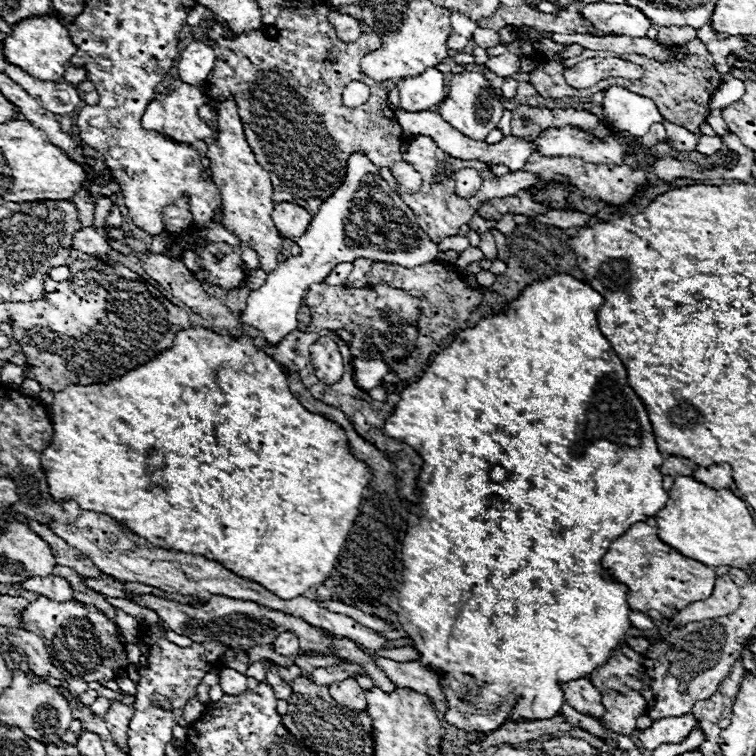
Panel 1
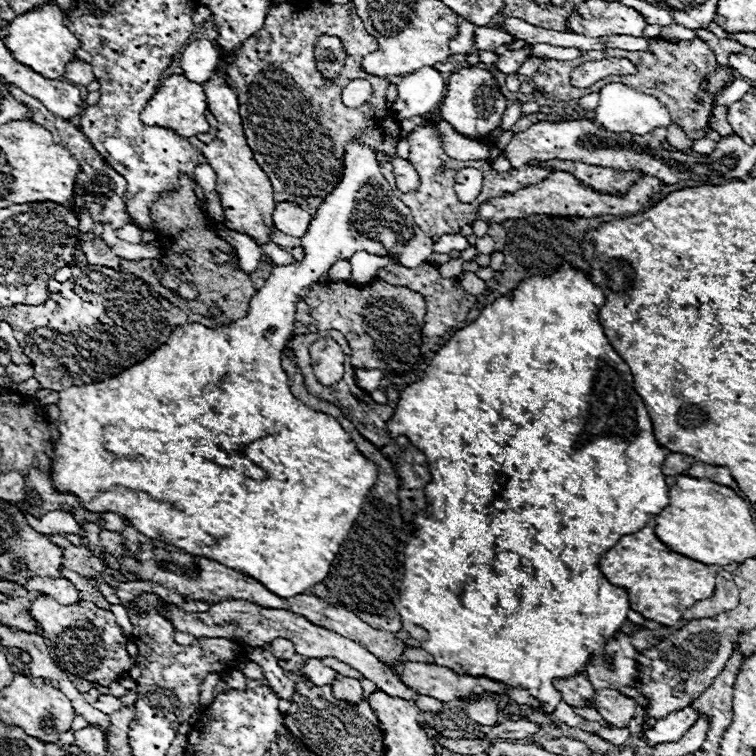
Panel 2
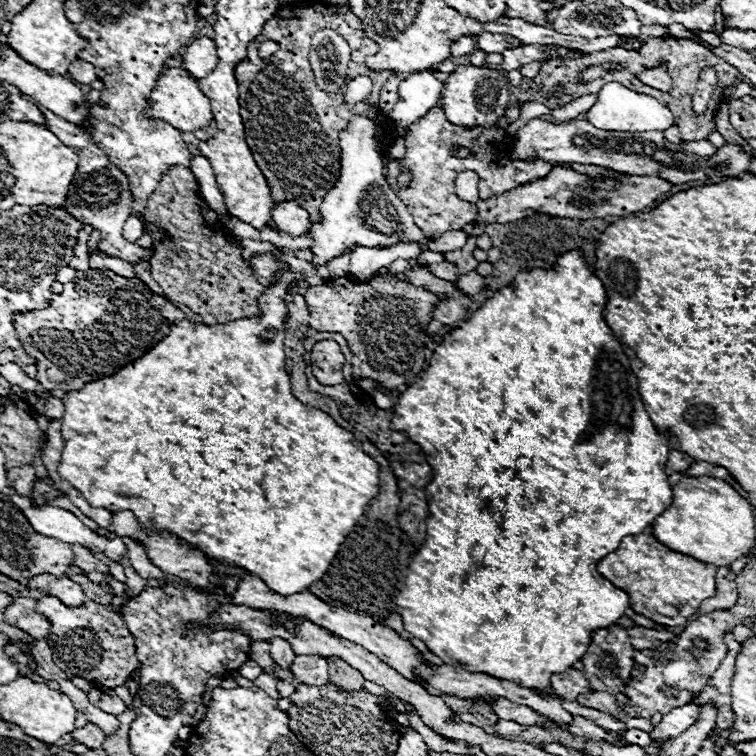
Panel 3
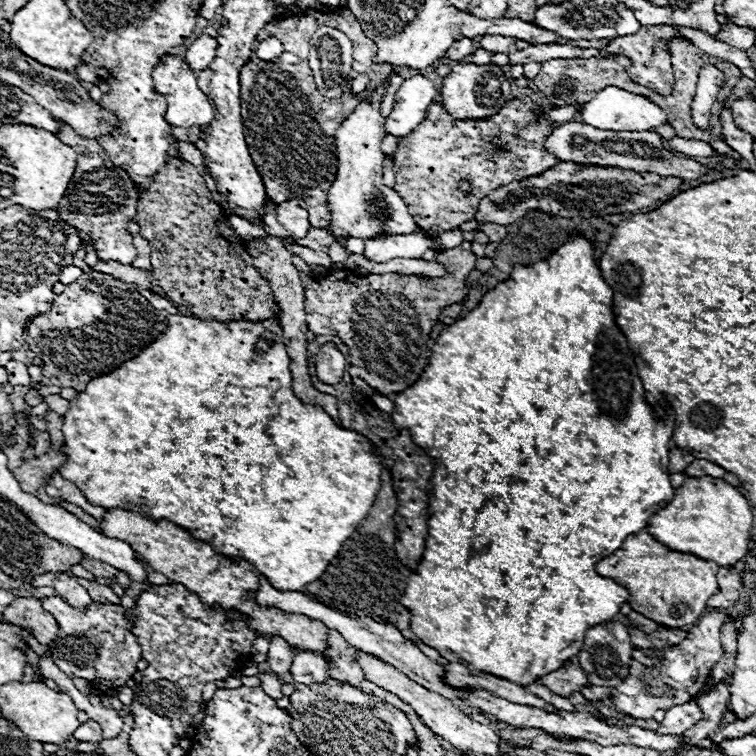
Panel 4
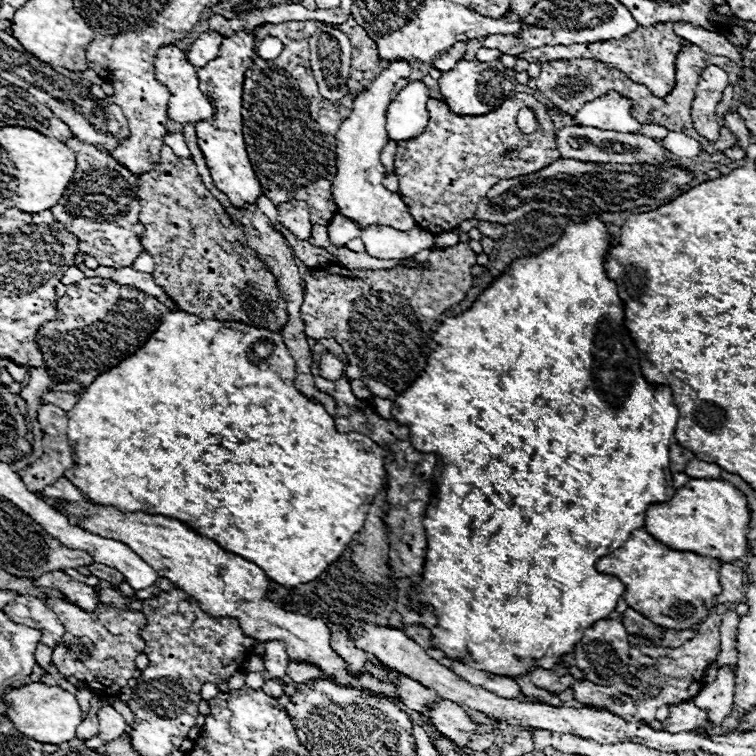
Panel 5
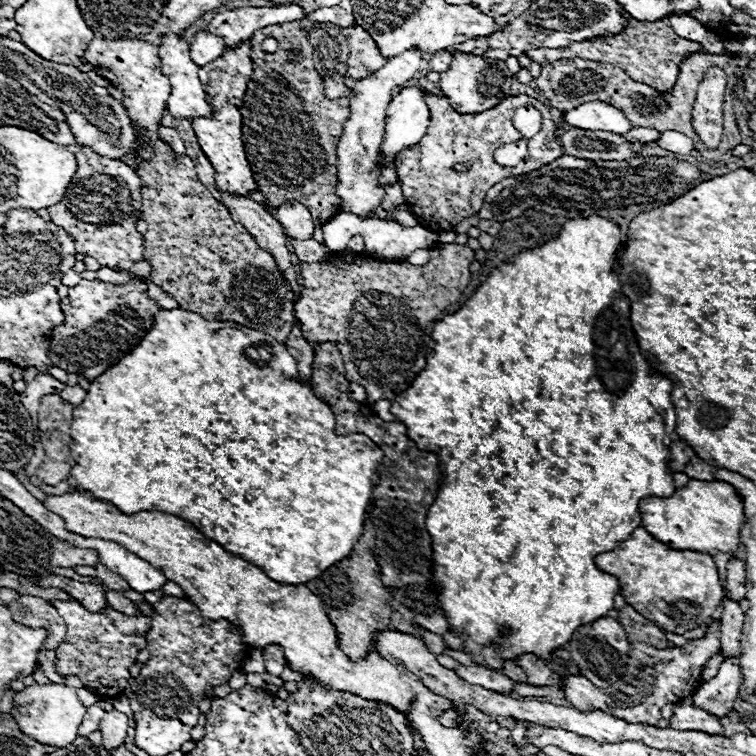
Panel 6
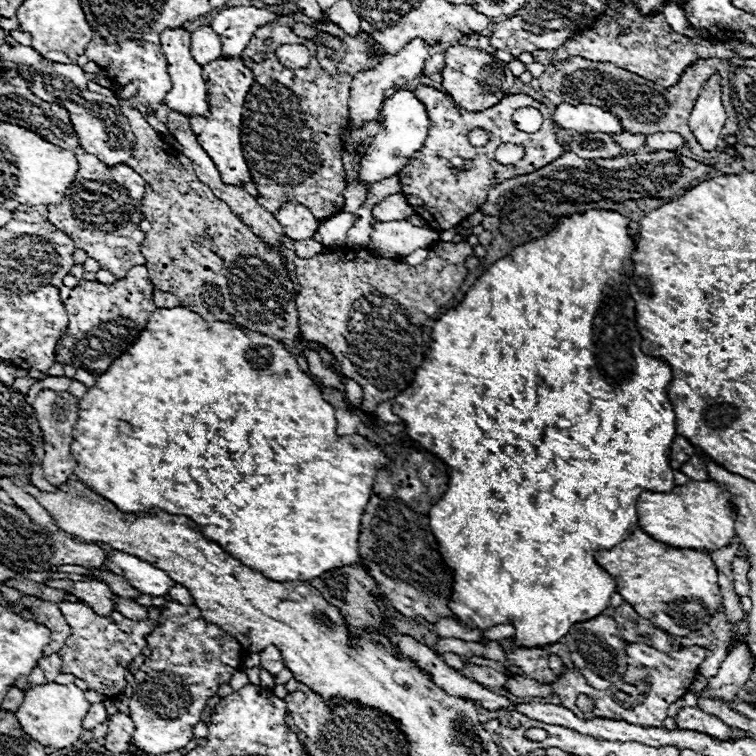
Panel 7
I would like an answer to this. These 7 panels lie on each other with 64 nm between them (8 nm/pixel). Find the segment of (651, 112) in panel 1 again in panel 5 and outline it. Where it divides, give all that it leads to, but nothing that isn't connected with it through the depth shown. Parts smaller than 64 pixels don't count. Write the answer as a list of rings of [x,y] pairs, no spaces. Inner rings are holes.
[[[610,90],[608,94],[602,94],[600,98],[586,102],[582,110],[574,114],[576,122],[582,126],[594,126],[600,130],[612,130],[617,132],[636,132],[644,124],[636,122],[632,116],[632,102],[630,98],[624,98],[622,94],[616,94]]]

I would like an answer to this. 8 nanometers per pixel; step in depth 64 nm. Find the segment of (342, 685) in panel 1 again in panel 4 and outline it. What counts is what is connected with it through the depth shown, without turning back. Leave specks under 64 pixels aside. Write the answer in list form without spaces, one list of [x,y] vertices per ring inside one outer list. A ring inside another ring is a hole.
[[[330,630],[328,634],[328,644],[332,646],[328,652],[328,672],[330,678],[342,682],[342,684],[350,684],[350,686],[360,686],[360,682],[364,680],[364,674],[360,670],[360,666],[352,660],[354,648],[346,644],[346,640],[336,632]]]

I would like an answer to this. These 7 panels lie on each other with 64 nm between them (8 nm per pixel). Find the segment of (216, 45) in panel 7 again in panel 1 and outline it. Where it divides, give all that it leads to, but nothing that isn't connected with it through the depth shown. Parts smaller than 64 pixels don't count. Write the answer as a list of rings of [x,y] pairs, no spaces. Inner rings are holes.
[[[190,42],[178,60],[178,76],[182,82],[188,82],[192,86],[200,86],[206,82],[208,74],[212,72],[216,62],[214,50],[204,42]]]

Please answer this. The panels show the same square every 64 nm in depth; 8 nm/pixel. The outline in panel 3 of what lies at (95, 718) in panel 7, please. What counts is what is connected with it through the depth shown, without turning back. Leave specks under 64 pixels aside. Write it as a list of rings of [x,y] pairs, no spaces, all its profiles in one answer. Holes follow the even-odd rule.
[[[86,724],[84,728],[76,728],[72,732],[72,736],[78,744],[88,746],[90,750],[100,750],[104,744],[104,738],[106,738],[106,734],[96,724]]]

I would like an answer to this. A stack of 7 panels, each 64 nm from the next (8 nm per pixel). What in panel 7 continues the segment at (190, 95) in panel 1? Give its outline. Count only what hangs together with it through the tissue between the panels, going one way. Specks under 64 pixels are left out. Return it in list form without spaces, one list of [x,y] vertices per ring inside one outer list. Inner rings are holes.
[[[184,28],[178,30],[164,30],[160,34],[160,42],[162,42],[162,50],[168,62],[168,76],[172,82],[172,90],[168,92],[164,104],[170,110],[180,110],[180,114],[208,114],[208,94],[206,94],[206,84],[202,80],[202,68],[200,64],[196,64],[196,60],[190,54],[190,32],[186,32]]]

